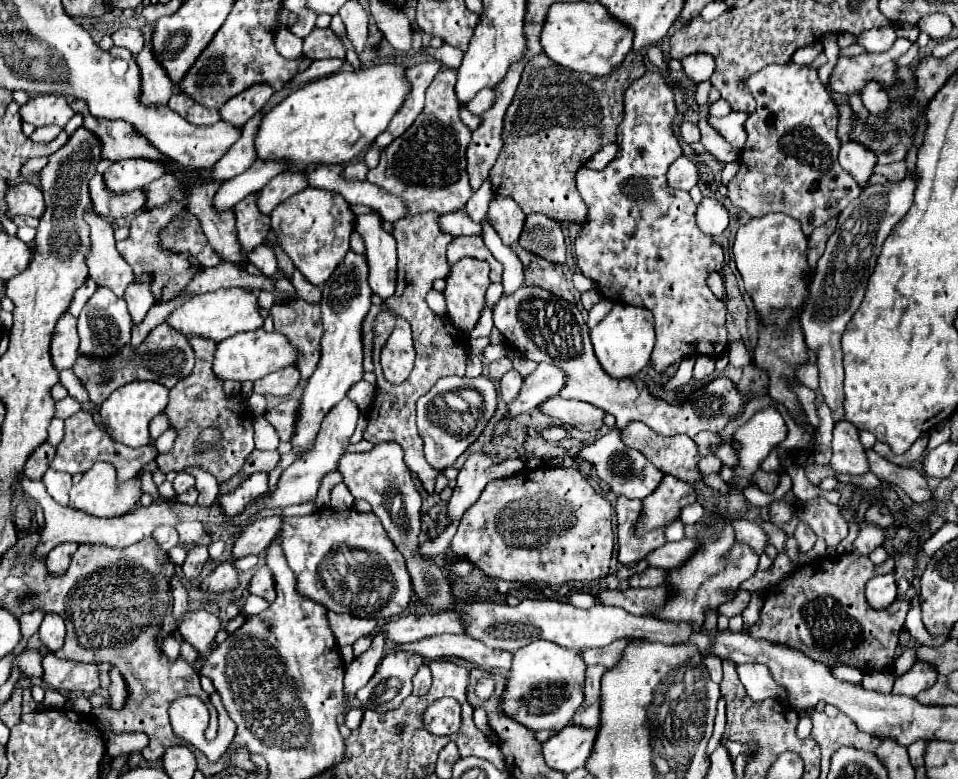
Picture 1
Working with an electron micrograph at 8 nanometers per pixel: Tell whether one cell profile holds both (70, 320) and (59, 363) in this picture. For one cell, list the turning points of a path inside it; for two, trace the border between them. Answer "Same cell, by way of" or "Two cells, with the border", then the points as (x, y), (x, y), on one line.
Same cell, by way of (64, 360)

